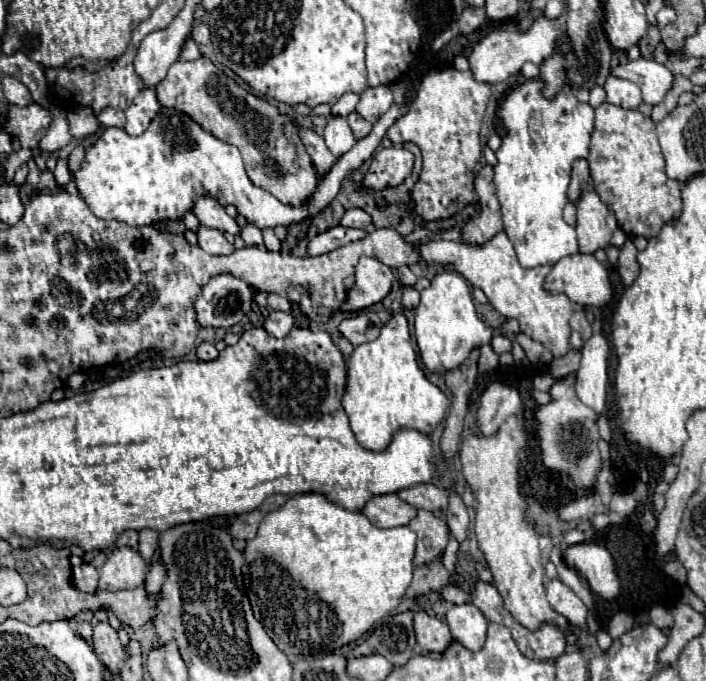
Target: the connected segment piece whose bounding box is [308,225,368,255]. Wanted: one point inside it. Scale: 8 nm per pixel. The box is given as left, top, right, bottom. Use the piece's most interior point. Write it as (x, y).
(339, 236)

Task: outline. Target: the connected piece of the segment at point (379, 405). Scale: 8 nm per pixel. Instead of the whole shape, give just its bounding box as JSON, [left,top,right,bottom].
[342,311,450,451]

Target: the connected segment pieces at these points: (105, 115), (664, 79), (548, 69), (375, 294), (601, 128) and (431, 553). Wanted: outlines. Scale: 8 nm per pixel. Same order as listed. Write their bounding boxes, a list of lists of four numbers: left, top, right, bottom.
[[98,109,126,127],[612,57,674,105],[540,53,566,97],[340,257,394,311],[590,103,682,239],[408,509,450,565]]

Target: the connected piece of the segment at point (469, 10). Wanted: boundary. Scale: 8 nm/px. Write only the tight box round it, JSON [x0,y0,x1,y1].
[458,7,486,33]

